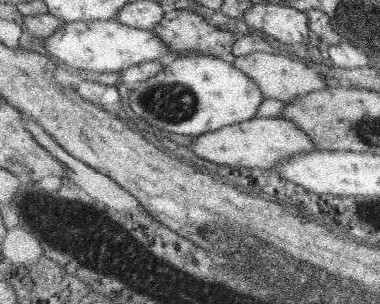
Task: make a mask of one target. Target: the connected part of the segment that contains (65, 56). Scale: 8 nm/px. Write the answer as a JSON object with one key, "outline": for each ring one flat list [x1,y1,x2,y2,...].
{"outline":[[117,19,107,20,89,20,89,21,69,21,64,22,53,35,43,39,44,46,48,53,54,56,54,60,61,60,71,67,77,69,87,69,89,71,103,71,103,72,118,72,124,69,135,67,144,61,159,61,166,63,176,57,185,57,186,54,181,56,172,56,172,49,161,41,161,38,152,30,135,29,128,25,123,25]]}

